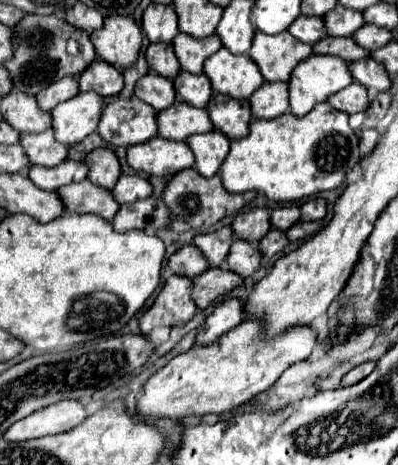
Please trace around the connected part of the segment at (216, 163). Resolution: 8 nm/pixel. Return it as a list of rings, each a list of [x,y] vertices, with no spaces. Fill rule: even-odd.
[[[218,131],[192,135],[186,139],[186,143],[190,145],[190,149],[196,157],[194,169],[204,177],[212,177],[218,173],[222,161],[228,155],[228,147],[230,147],[228,137],[220,135]]]

